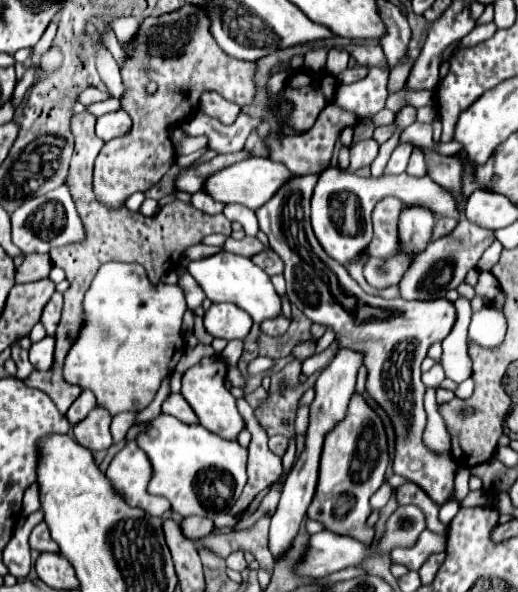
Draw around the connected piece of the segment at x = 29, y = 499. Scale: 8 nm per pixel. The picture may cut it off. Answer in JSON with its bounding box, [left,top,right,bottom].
[22,482,40,517]

